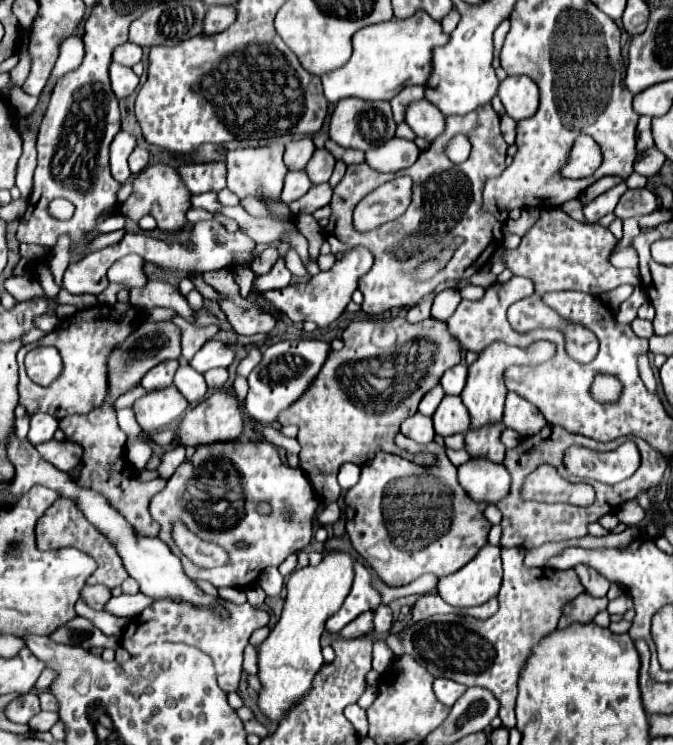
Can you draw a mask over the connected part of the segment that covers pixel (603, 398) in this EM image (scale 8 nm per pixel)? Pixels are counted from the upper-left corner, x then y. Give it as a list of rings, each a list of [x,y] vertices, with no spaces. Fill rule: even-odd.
[[[600,373],[600,375],[594,377],[590,393],[602,405],[616,403],[620,399],[620,395],[622,395],[622,383],[616,377],[612,377],[612,375]]]

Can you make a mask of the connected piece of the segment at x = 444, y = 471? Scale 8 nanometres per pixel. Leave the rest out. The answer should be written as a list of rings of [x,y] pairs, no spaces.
[[[402,433],[396,435],[394,443],[412,453],[420,451],[434,453],[438,457],[438,463],[434,467],[422,467],[394,453],[378,453],[374,459],[362,465],[358,485],[346,491],[344,515],[346,515],[346,531],[358,555],[364,557],[364,561],[376,571],[376,575],[386,585],[402,587],[412,583],[424,573],[436,573],[438,577],[444,577],[462,569],[488,543],[488,531],[492,525],[484,517],[484,509],[488,507],[488,503],[470,499],[468,493],[460,487],[456,479],[456,467],[450,463],[446,447],[442,443],[430,441],[426,445],[420,445]]]

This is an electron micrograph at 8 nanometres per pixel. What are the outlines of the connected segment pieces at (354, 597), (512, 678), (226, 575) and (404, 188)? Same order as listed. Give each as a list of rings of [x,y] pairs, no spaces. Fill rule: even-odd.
[[[356,563],[354,571],[356,571],[356,577],[354,577],[350,595],[346,597],[342,609],[338,613],[334,613],[334,617],[330,617],[330,621],[326,621],[326,631],[330,631],[330,633],[338,633],[344,625],[348,625],[360,613],[374,611],[380,605],[380,595],[370,585],[370,579],[372,579],[370,571],[362,563]]]
[[[502,547],[502,565],[504,581],[498,593],[498,613],[486,621],[462,615],[434,615],[426,621],[418,621],[404,641],[398,641],[396,633],[386,637],[388,649],[398,653],[412,655],[420,665],[424,665],[434,677],[446,677],[458,681],[466,687],[484,687],[494,693],[500,701],[500,719],[502,725],[512,729],[516,727],[514,705],[518,695],[518,675],[526,663],[530,651],[542,637],[552,633],[562,615],[562,607],[574,597],[584,593],[584,587],[574,573],[574,569],[558,571],[548,567],[526,567],[524,549]]]
[[[228,441],[228,443],[210,443],[196,447],[196,453],[190,459],[186,459],[182,465],[178,465],[174,475],[168,479],[166,487],[150,501],[150,515],[162,527],[158,537],[164,543],[168,543],[168,547],[174,553],[178,553],[178,547],[174,545],[172,539],[172,525],[176,521],[182,521],[192,533],[196,533],[204,541],[220,545],[230,557],[226,565],[214,569],[192,567],[190,561],[182,561],[182,567],[188,573],[188,577],[210,581],[214,587],[236,587],[236,589],[246,589],[254,585],[266,567],[270,565],[278,567],[288,555],[302,551],[312,541],[312,519],[316,515],[316,509],[318,509],[318,497],[310,481],[306,479],[306,473],[302,469],[284,465],[278,455],[278,449],[266,441],[248,441],[248,443]],[[260,501],[268,501],[272,505],[272,513],[268,517],[256,513],[256,505]],[[236,541],[246,541],[250,547],[236,549],[234,547]]]
[[[408,176],[398,177],[384,183],[382,187],[368,193],[354,209],[354,227],[360,233],[372,231],[386,221],[402,215],[412,201],[412,179]]]

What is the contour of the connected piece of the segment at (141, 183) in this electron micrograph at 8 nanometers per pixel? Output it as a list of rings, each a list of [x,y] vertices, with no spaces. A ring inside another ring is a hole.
[[[170,165],[146,167],[144,171],[140,171],[136,175],[132,185],[134,185],[132,195],[122,203],[124,217],[128,217],[132,221],[140,221],[144,215],[152,215],[158,223],[158,229],[162,229],[164,233],[176,233],[186,227],[186,223],[188,223],[186,213],[192,207],[192,203],[190,203],[192,193],[186,189],[186,185],[182,183],[182,177],[178,175],[176,169],[172,169]]]

